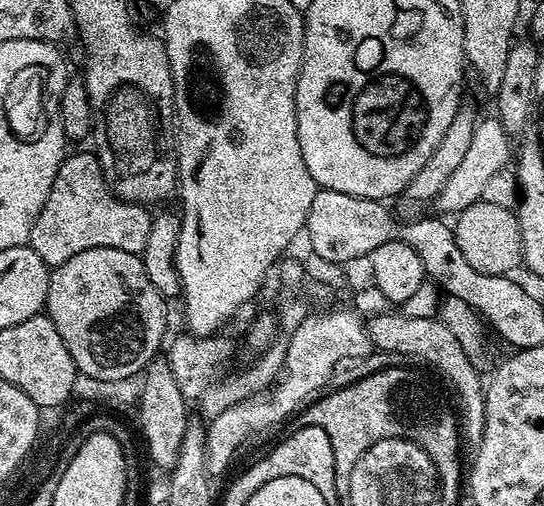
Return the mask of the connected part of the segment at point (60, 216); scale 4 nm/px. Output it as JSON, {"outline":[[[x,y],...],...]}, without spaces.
{"outline":[[[94,152],[74,153],[63,158],[57,179],[49,187],[45,207],[41,207],[33,223],[31,249],[49,267],[65,263],[73,255],[93,247],[117,247],[117,251],[142,254],[149,240],[152,214],[144,206],[123,201],[111,192]]]}

